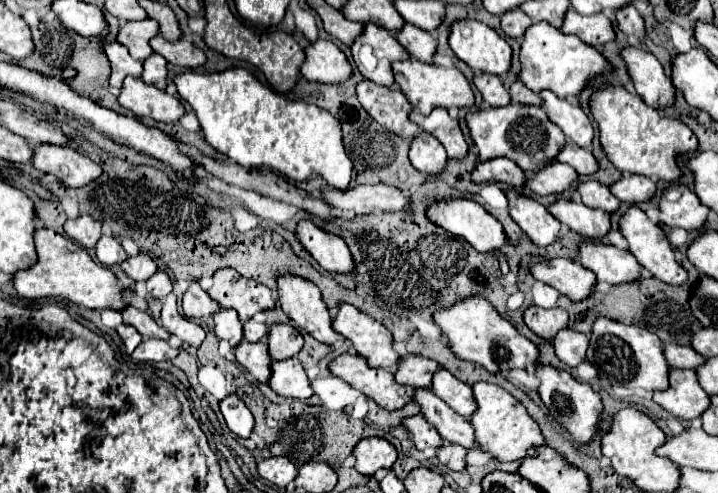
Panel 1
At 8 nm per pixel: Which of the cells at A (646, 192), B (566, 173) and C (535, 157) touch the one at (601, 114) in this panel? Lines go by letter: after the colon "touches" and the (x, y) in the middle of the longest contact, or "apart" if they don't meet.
A: touches (641, 175)
B: apart
C: apart

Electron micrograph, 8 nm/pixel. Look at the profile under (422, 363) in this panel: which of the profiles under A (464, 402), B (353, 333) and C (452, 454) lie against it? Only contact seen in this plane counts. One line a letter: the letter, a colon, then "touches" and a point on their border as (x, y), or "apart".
A: touches (432, 378)
B: touches (397, 363)
C: apart

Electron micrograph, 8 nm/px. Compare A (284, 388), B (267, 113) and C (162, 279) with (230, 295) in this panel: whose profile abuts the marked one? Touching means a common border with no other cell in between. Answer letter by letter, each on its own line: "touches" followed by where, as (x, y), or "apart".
A: apart
B: apart
C: apart

